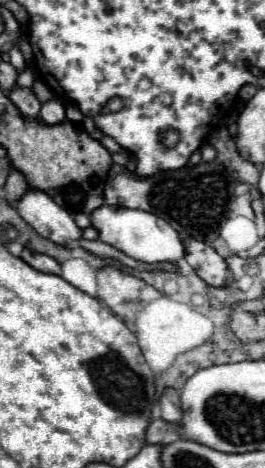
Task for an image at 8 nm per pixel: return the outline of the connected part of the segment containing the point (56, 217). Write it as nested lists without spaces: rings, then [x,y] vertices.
[[[28,189],[16,201],[16,209],[30,227],[58,245],[72,245],[82,237],[82,229],[74,223],[72,215],[44,191]]]

